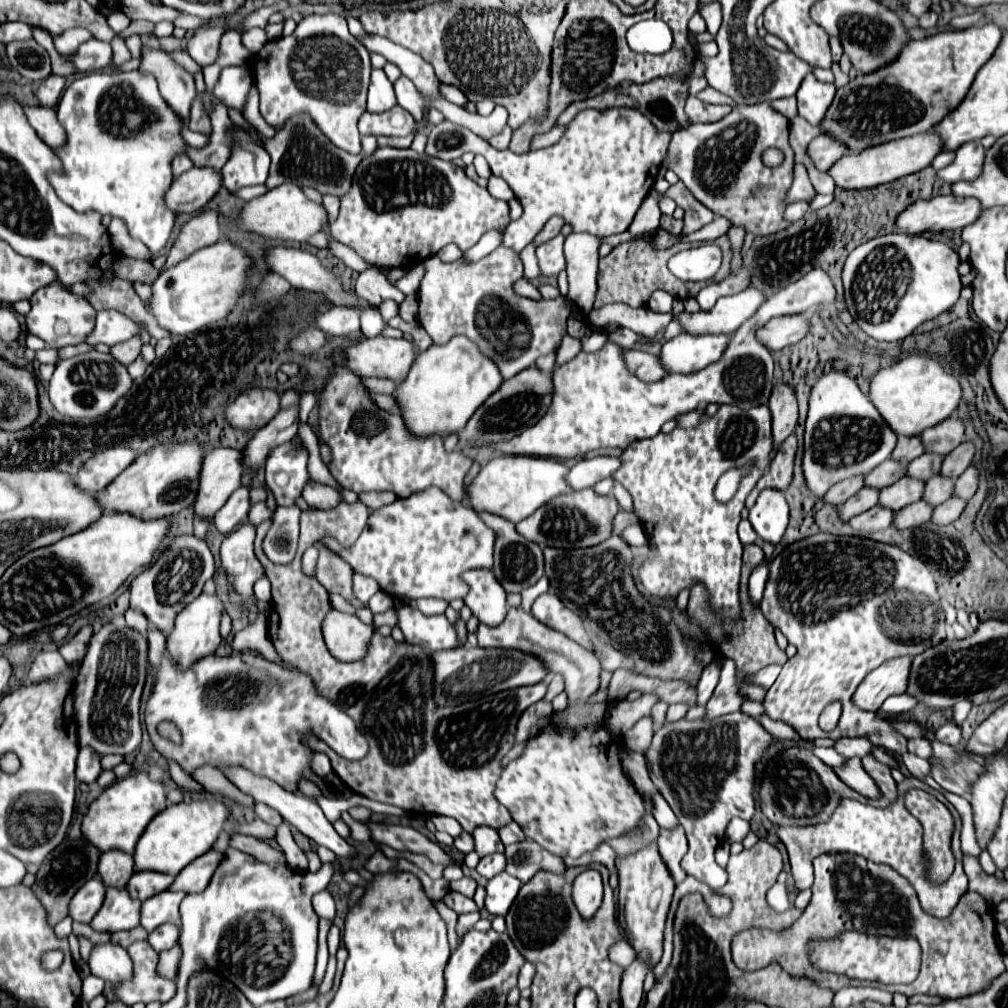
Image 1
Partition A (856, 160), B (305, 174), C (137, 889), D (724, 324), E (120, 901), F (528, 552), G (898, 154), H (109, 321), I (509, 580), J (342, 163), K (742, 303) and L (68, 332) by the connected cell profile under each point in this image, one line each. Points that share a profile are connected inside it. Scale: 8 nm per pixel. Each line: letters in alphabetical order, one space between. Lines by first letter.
A G
B J
C
D K
E
F I
H
L

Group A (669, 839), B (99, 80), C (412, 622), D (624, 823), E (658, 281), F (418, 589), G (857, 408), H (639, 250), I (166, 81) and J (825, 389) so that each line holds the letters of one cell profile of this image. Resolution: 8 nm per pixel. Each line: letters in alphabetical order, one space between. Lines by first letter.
A
B
C
D
E H
F
G J
I

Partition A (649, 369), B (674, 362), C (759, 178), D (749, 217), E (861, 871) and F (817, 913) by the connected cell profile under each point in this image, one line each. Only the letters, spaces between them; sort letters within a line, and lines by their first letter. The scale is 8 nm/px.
A
B
C D
E F

